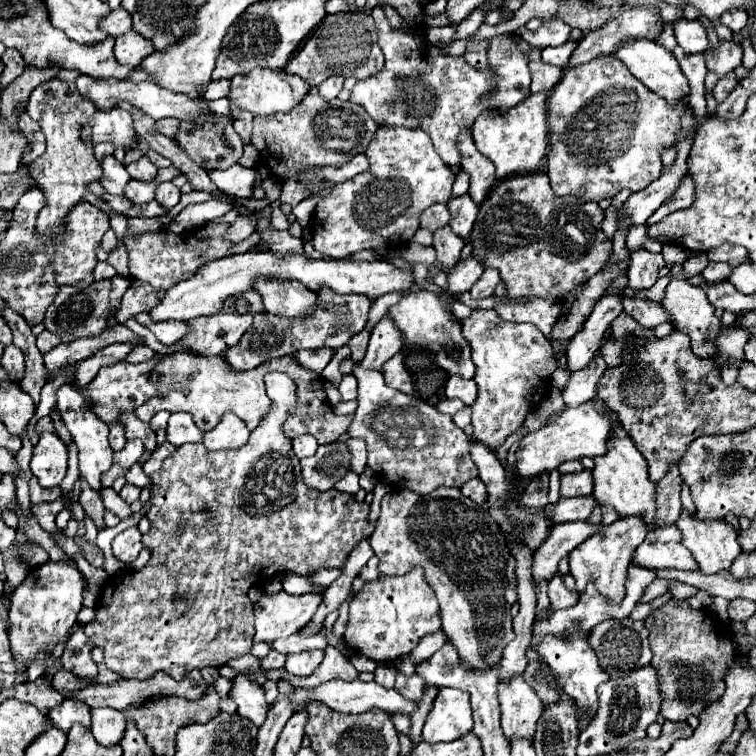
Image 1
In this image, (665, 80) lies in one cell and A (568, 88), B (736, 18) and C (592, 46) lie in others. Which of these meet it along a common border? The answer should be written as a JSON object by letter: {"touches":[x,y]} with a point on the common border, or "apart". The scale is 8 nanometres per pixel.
{"A":{"touches":[646,85]},"B":"apart","C":{"touches":[646,38]}}

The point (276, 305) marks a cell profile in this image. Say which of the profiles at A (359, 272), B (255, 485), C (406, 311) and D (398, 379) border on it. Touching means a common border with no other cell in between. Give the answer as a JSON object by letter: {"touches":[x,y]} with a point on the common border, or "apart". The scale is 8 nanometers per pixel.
{"A":{"touches":[285,278]},"B":"apart","C":"apart","D":"apart"}

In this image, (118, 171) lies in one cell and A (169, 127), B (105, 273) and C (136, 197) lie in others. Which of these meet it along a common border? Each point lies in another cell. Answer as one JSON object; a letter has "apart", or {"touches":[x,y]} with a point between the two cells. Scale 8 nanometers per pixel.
{"A":"apart","B":"apart","C":{"touches":[125,186]}}

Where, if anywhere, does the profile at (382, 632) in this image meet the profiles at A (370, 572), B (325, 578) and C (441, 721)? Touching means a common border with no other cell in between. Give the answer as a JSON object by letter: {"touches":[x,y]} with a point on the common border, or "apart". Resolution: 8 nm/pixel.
{"A":{"touches":[372,580]},"B":"apart","C":"apart"}

